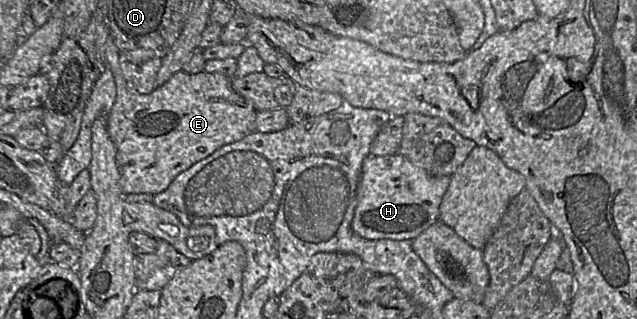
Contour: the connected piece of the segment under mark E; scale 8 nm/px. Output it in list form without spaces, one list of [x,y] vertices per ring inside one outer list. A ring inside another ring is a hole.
[[[111,35],[105,44],[105,59],[116,83],[116,99],[106,116],[109,137],[116,148],[123,194],[156,195],[168,188],[181,172],[205,159],[217,149],[237,142],[256,131],[256,113],[252,104],[232,88],[232,79],[220,73],[188,74],[179,71],[149,94],[130,89],[121,70],[120,50]]]

